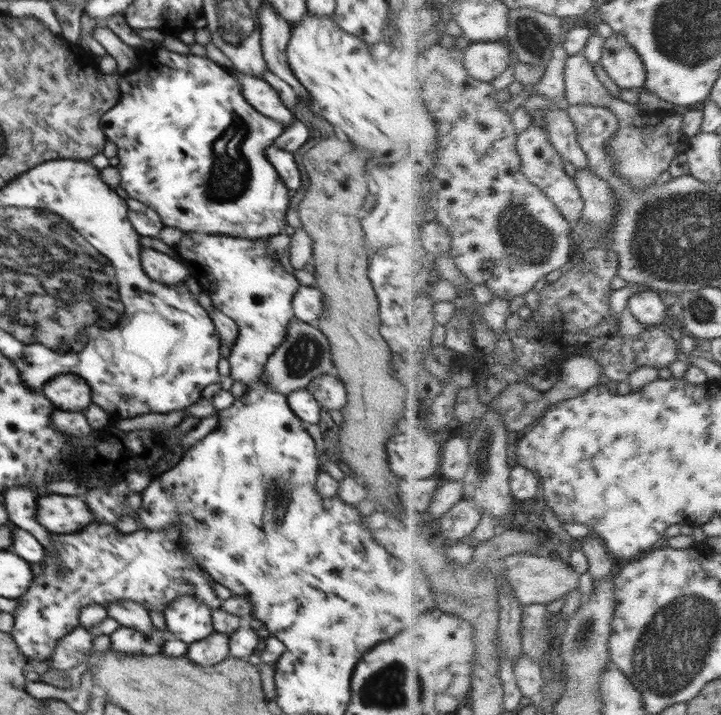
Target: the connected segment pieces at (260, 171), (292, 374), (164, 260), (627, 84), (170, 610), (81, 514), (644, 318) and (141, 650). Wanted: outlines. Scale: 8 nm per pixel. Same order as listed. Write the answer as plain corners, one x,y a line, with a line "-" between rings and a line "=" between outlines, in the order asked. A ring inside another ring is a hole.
161,46
156,53
156,66
150,66
146,70
138,70
130,76
124,76
119,79
120,98
106,114
102,115
100,126
106,135
106,138
114,142
117,149
117,156
119,164
117,166
120,172
121,181
119,186
124,188
129,194
130,198
138,200
146,204
158,213
162,224
166,227
174,227
183,230
185,233
203,233
214,235
227,235
233,238
242,239
266,239
272,238
278,234
284,233
286,228
286,210
289,208
289,199
292,197
292,190
290,190
284,181
276,172
275,166
266,156
264,156
264,149
272,145
276,138
282,134
285,126
272,118
260,114
251,104
246,102
246,98
242,96
240,84
234,78
233,74
224,67
216,65
210,61
206,56
199,57
192,54
180,54
166,49
=
295,317
288,325
286,340
270,355
266,364
263,382
269,384
276,392
288,396
298,389
306,389
308,384
320,376
331,375
336,377
338,370
332,363
331,342
328,337
319,329
=
142,248
140,261
143,272
152,278
152,281
156,280
161,284
185,285
184,279
190,276
182,262
152,248
=
614,34
606,40
602,65
621,88
642,90
647,85
649,70
633,45
627,36
=
180,596
164,608
166,626
182,642
190,644
214,632
211,608
194,596
=
43,492
37,500
35,520
54,534
77,533
95,523
82,495
=
647,290
636,292
630,299
629,308
633,311
636,319
646,326
663,325
668,312
660,292
=
120,626
110,634
111,648
118,654
146,654
152,656
162,652
162,645
168,641
164,632
153,627
144,634
134,628

